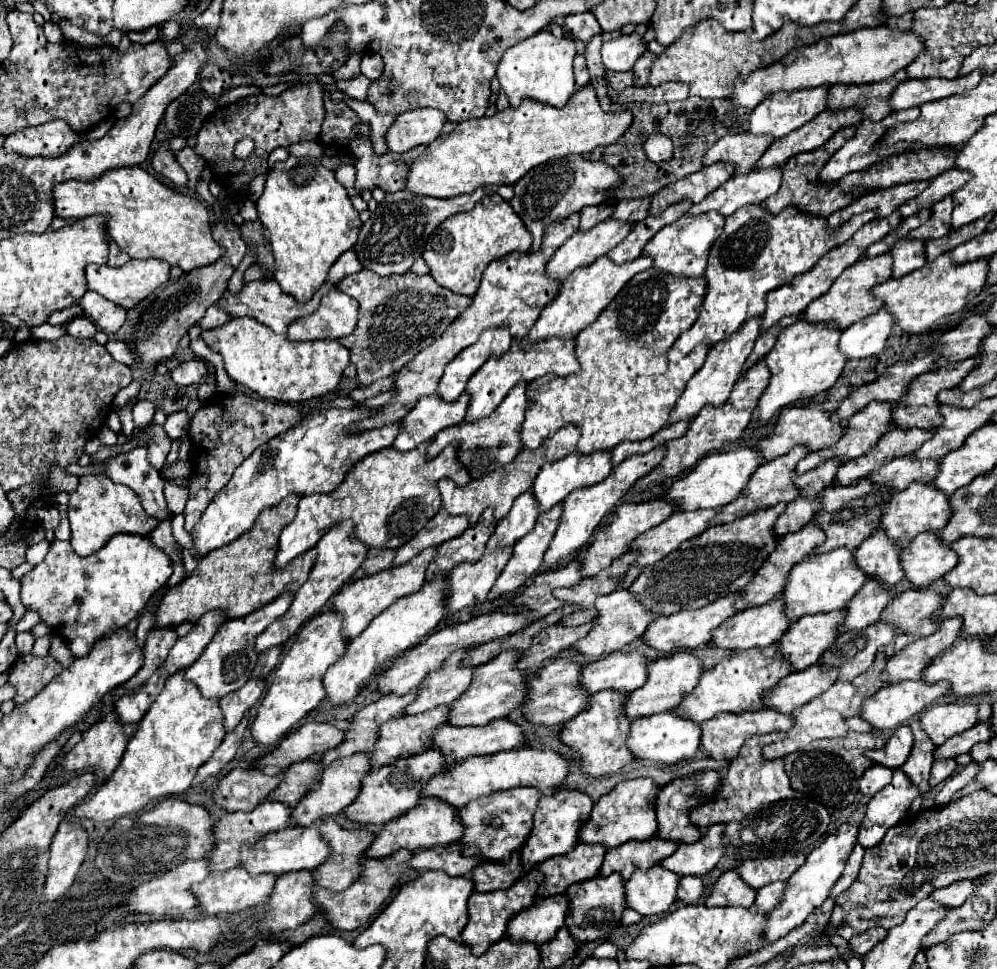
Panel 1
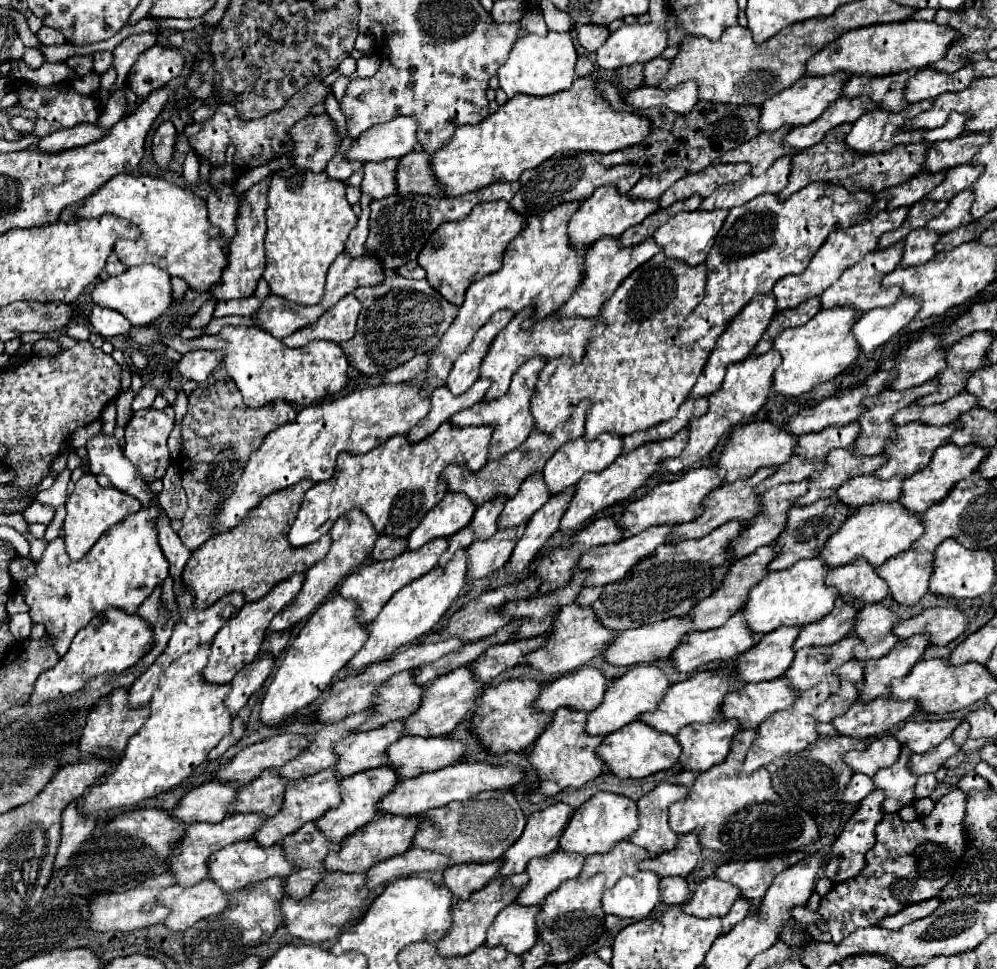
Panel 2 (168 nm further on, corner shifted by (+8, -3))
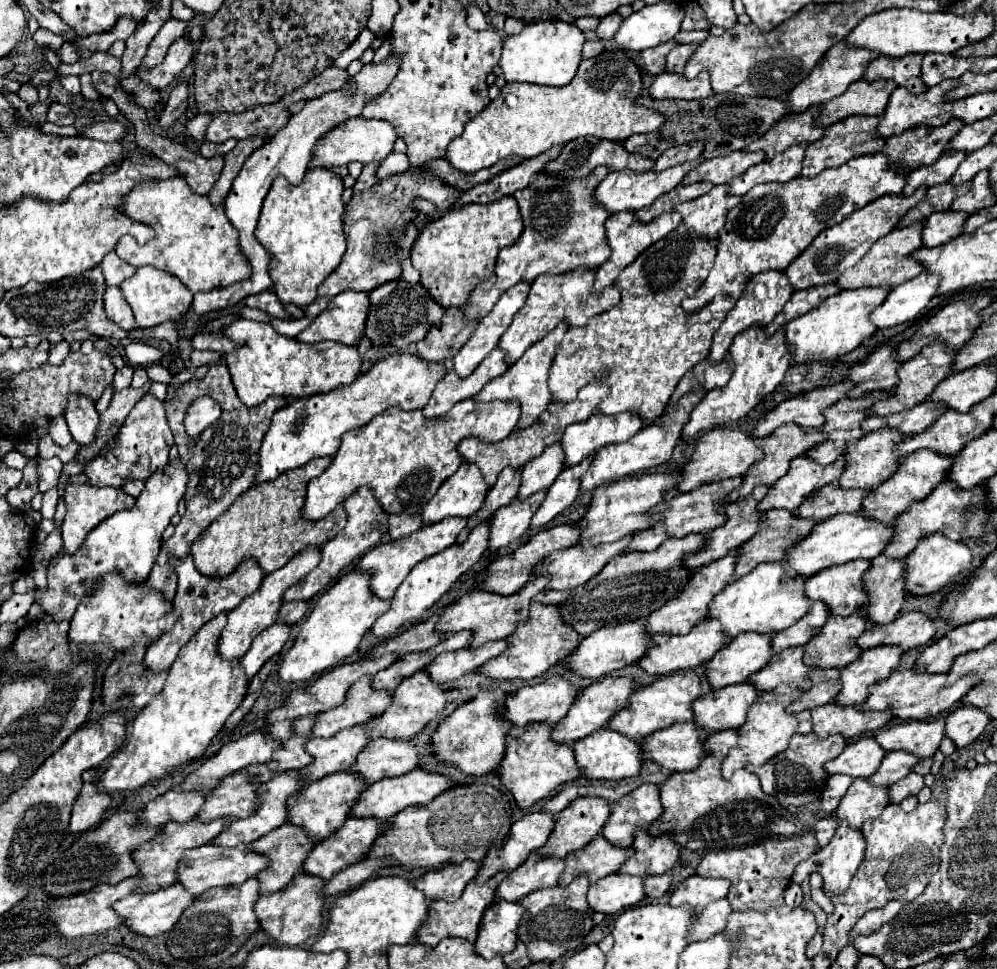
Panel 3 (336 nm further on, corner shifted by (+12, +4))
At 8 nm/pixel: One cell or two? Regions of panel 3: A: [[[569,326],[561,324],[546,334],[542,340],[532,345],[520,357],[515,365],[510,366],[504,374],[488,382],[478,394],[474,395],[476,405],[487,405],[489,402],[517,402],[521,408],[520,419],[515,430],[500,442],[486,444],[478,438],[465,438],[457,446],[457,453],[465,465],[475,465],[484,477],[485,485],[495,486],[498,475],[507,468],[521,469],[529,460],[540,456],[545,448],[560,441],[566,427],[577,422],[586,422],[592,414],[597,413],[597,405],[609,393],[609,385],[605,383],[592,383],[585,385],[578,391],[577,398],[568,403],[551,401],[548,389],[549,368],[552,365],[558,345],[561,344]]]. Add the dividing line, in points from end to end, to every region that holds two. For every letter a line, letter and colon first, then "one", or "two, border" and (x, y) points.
A: two, border (551, 401), (530, 425), (522, 429), (516, 429)

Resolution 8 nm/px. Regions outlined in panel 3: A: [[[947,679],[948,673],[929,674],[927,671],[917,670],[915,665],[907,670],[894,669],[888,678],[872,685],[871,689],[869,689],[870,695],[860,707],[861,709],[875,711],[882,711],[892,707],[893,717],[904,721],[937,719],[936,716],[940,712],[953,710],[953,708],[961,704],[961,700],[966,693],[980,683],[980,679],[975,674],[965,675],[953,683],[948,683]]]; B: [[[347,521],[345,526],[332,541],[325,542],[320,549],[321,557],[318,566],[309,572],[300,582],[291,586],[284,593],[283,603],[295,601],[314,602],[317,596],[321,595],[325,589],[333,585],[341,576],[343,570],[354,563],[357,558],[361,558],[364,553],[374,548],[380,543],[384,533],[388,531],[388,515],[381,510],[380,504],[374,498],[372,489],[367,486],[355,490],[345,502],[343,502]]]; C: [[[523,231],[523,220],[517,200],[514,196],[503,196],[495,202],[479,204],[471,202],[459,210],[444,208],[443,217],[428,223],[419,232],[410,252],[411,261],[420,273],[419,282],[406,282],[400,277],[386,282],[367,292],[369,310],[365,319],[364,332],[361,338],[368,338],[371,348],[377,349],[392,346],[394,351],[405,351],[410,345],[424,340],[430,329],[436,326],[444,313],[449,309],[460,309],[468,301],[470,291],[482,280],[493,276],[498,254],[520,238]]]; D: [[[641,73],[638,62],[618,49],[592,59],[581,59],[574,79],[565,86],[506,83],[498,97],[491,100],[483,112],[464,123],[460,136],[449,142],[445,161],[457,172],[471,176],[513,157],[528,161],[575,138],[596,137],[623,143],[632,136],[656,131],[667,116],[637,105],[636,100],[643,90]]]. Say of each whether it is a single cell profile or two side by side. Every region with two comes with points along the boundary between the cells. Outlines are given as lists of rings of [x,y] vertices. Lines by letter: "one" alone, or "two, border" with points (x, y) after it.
A: one
B: one
C: two, border (419, 281), (428, 293), (447, 310)
D: one

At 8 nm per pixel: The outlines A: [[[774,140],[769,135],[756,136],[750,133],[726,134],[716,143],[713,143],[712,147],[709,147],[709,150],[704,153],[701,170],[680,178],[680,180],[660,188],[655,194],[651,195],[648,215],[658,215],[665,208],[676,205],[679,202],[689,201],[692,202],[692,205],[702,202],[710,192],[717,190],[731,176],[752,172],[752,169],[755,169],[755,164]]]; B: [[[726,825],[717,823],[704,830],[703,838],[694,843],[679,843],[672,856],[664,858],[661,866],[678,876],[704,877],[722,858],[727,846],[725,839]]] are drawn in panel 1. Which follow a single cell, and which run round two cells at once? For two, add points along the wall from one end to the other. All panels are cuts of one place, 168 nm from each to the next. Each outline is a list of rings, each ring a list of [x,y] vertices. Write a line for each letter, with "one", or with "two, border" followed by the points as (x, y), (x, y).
A: two, border (703, 166), (718, 161), (725, 161), (733, 167), (733, 174)
B: one

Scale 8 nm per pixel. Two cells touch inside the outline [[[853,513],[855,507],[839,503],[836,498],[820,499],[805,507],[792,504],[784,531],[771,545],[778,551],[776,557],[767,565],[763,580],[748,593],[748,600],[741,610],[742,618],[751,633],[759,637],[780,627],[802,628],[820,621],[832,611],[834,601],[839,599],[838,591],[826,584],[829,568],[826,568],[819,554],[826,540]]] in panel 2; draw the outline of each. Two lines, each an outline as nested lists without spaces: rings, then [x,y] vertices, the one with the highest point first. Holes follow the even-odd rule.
[[[836,498],[820,499],[811,505],[800,507],[792,504],[789,509],[786,527],[780,533],[772,548],[777,550],[776,557],[767,565],[767,572],[778,571],[792,567],[797,561],[812,559],[820,554],[826,540],[838,531],[838,528],[847,521],[848,516],[855,513],[855,507],[844,505]]]
[[[817,556],[797,561],[786,569],[767,572],[763,580],[752,587],[741,610],[751,633],[759,637],[780,627],[802,628],[823,619],[834,608],[834,601],[839,599],[838,591],[825,582],[828,570],[820,556]]]

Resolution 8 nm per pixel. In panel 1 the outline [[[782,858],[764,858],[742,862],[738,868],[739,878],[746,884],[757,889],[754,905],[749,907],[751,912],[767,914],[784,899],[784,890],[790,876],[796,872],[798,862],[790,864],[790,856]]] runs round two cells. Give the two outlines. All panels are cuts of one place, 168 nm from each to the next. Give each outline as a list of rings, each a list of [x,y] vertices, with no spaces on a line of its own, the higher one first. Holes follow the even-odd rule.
[[[758,856],[758,860],[746,859],[746,862],[742,862],[742,866],[738,868],[739,878],[757,890],[772,882],[787,882],[796,872],[798,862],[790,864],[790,856],[781,856],[782,858]]]
[[[784,881],[772,882],[762,886],[756,893],[754,905],[749,907],[751,912],[767,914],[772,911],[784,899],[784,890],[786,887]]]

